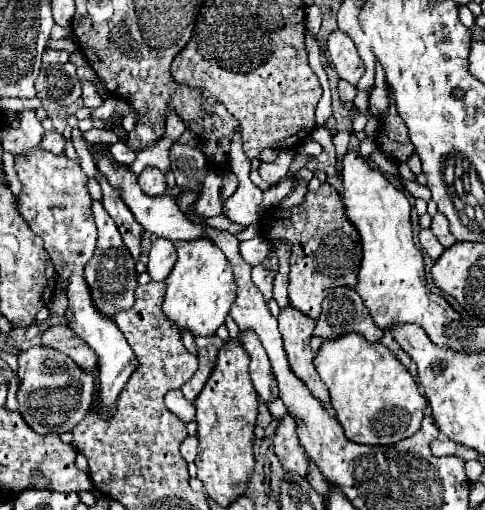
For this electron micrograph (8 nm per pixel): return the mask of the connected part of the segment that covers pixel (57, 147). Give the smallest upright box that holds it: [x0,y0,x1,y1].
[40,129,64,153]

